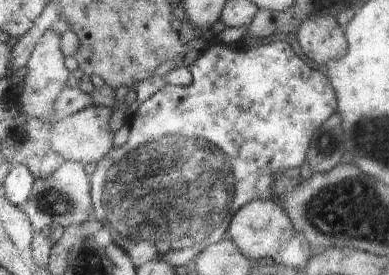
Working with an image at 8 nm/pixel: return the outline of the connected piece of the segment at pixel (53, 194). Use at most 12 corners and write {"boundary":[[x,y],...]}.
{"boundary":[[65,161],[21,208],[32,230],[93,212],[89,169]]}

